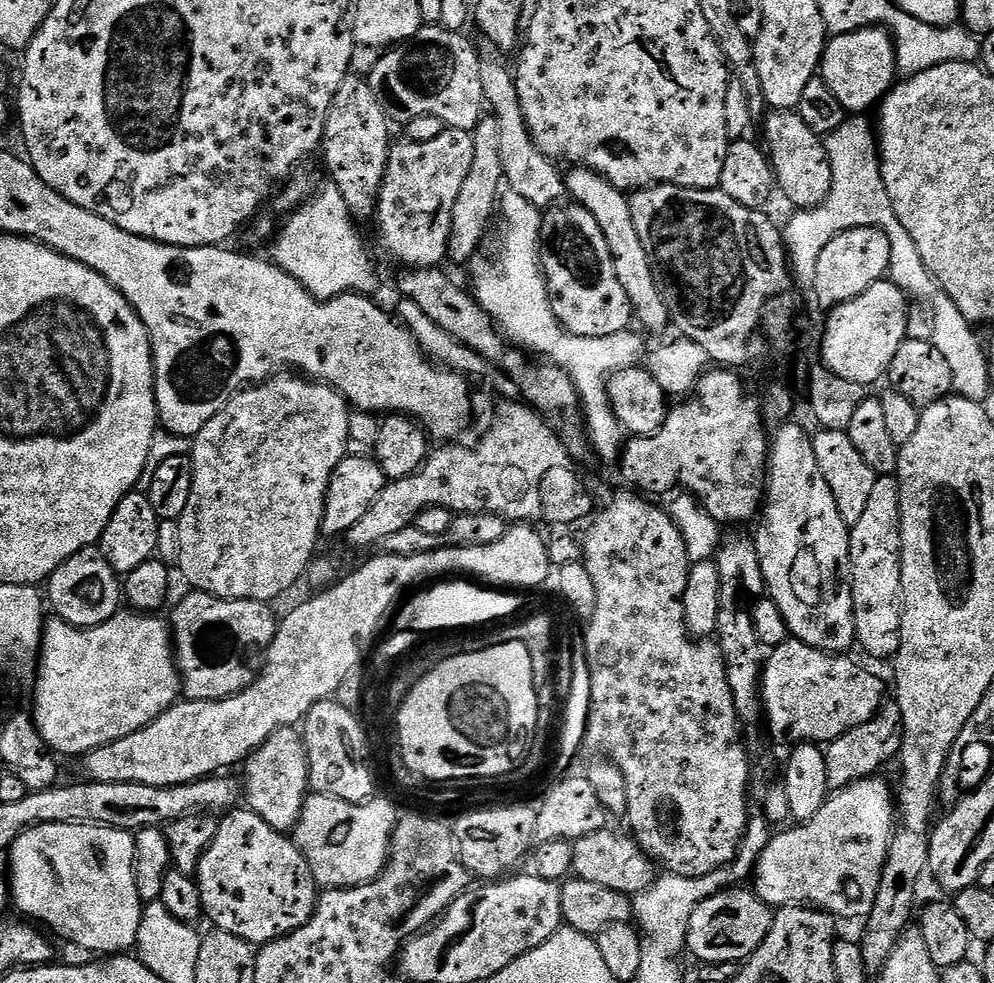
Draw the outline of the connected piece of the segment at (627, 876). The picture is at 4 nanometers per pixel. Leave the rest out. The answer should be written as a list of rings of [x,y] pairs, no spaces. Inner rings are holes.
[[[612,830],[586,834],[572,844],[575,879],[595,882],[597,886],[606,886],[606,890],[618,890],[623,896],[635,898],[658,879],[657,865],[640,848],[640,843],[631,835],[615,836]]]

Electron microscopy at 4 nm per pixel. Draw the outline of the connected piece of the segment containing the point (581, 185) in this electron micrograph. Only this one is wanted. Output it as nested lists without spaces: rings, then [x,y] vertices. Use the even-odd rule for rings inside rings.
[[[576,166],[569,172],[564,176],[567,195],[581,208],[586,209],[602,229],[602,234],[606,237],[606,246],[610,246],[618,282],[622,282],[622,290],[626,290],[630,298],[635,319],[639,323],[641,320],[652,332],[666,331],[670,328],[668,307],[659,286],[656,285],[656,275],[652,272],[652,263],[646,254],[646,246],[642,246],[642,238],[638,238],[629,193],[625,189],[615,188],[604,176],[592,172],[589,168]]]

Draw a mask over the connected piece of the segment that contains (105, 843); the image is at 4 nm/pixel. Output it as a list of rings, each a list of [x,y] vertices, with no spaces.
[[[39,824],[14,841],[11,856],[10,896],[25,917],[41,920],[45,929],[53,928],[61,936],[61,941],[77,943],[93,954],[124,954],[137,947],[144,908],[136,885],[133,833],[89,824]]]

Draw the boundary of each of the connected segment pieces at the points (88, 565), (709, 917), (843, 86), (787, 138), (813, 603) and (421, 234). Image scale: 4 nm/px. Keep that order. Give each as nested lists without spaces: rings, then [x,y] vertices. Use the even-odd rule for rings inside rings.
[[[99,547],[83,548],[74,554],[46,581],[46,600],[59,619],[75,628],[97,628],[114,618],[122,608],[122,580],[112,569]]]
[[[733,886],[701,902],[688,927],[687,951],[706,964],[736,964],[753,956],[772,929],[773,909],[756,897],[755,891]]]
[[[879,26],[859,28],[856,32],[829,39],[818,76],[830,86],[834,98],[842,102],[845,113],[864,114],[867,108],[875,109],[893,87],[897,79],[896,68],[898,72],[898,48],[892,45],[891,39],[893,37]]]
[[[769,111],[763,117],[764,123],[764,140],[768,158],[772,162],[772,171],[776,173],[776,183],[779,191],[784,191],[784,196],[793,205],[796,210],[805,208],[818,208],[826,202],[826,198],[832,189],[832,167],[830,166],[830,158],[828,157],[827,143],[814,130],[810,130],[810,126],[806,126],[806,122],[802,122],[799,111],[777,112]]]
[[[788,422],[783,425],[784,428],[780,433],[775,433],[774,439],[770,444],[770,467],[766,472],[766,503],[762,508],[762,517],[764,516],[764,525],[756,532],[754,543],[756,552],[760,556],[760,565],[762,566],[762,574],[767,584],[767,595],[778,606],[778,610],[782,610],[782,618],[786,618],[788,623],[788,631],[795,639],[808,644],[812,648],[817,648],[823,652],[833,654],[844,654],[849,650],[851,644],[857,643],[856,639],[856,607],[854,606],[854,598],[852,597],[852,581],[850,579],[850,561],[848,558],[848,538],[850,535],[849,525],[845,524],[842,514],[838,514],[838,506],[834,502],[834,494],[830,490],[830,486],[824,478],[822,478],[822,470],[818,470],[818,458],[814,458],[814,446],[812,445],[812,436],[804,433],[798,425]]]
[[[448,128],[433,140],[408,140],[403,143],[393,143],[388,154],[388,169],[384,175],[380,200],[376,204],[374,224],[380,227],[380,244],[390,259],[405,264],[403,267],[408,270],[440,268],[443,260],[449,259],[454,208],[470,174],[470,166],[474,166],[472,132]]]

